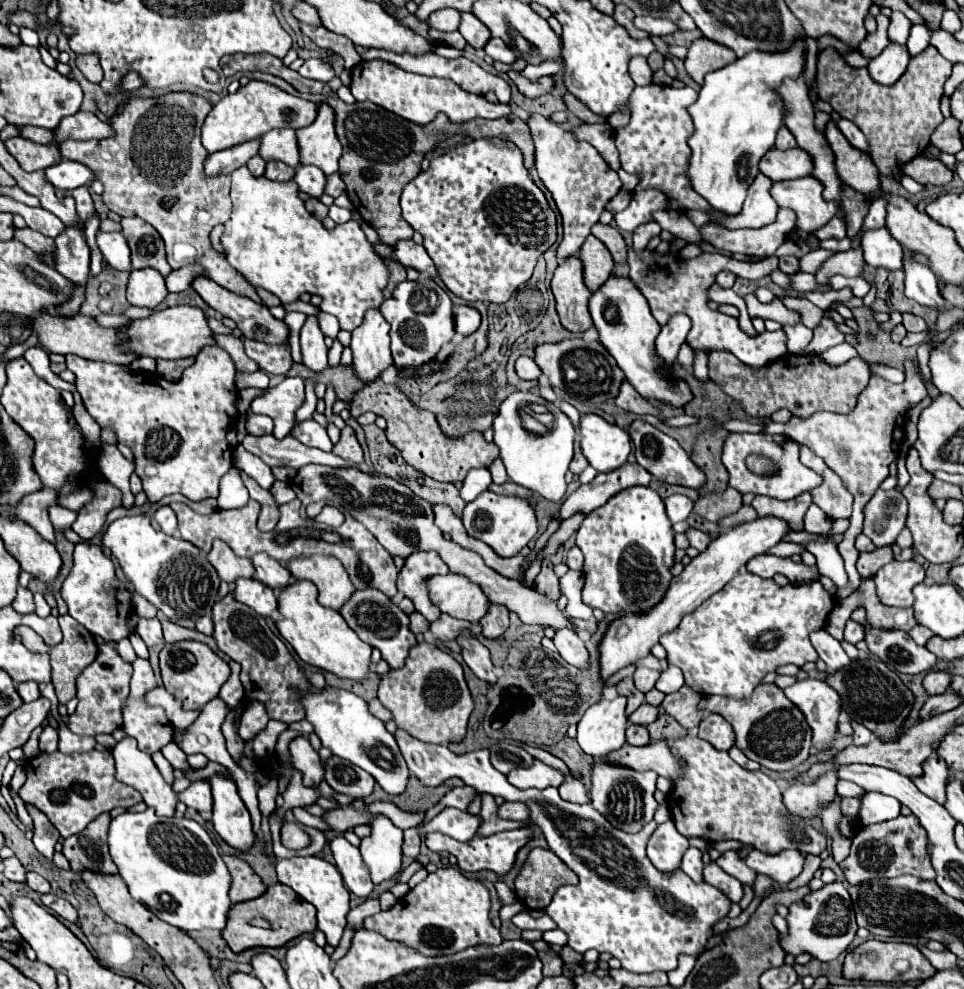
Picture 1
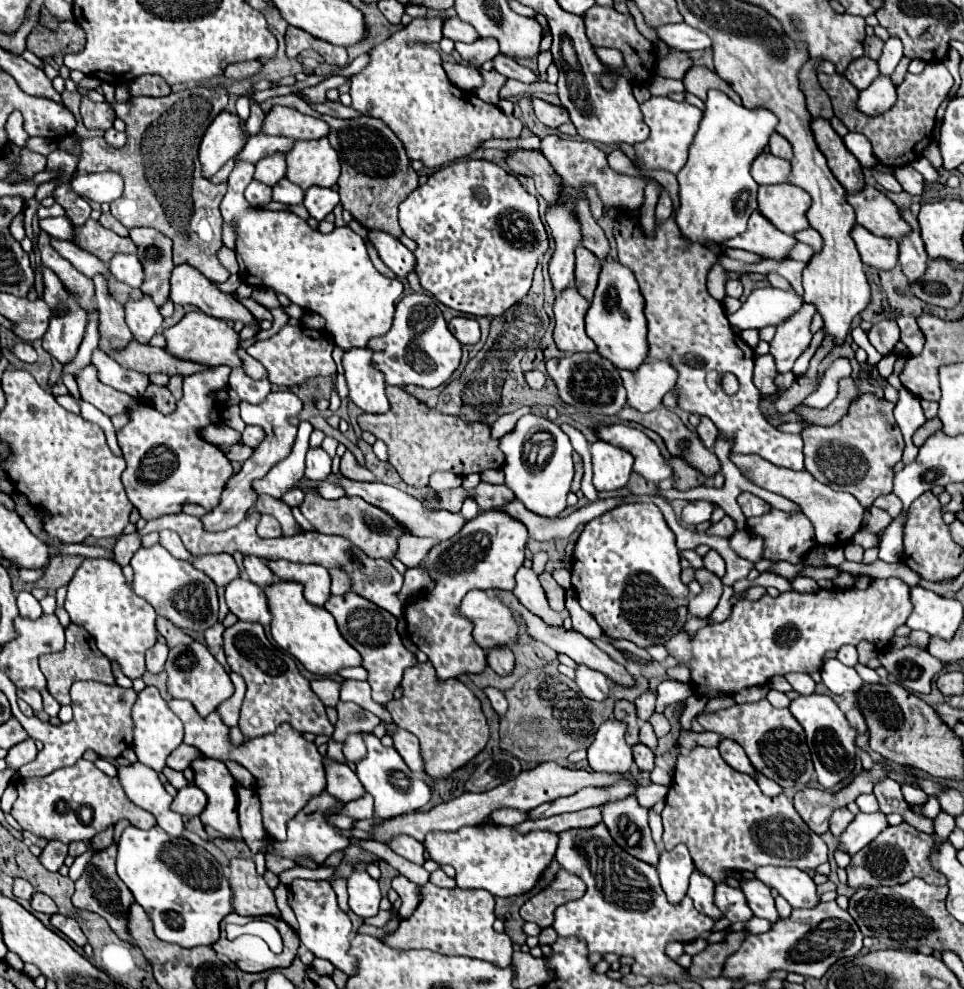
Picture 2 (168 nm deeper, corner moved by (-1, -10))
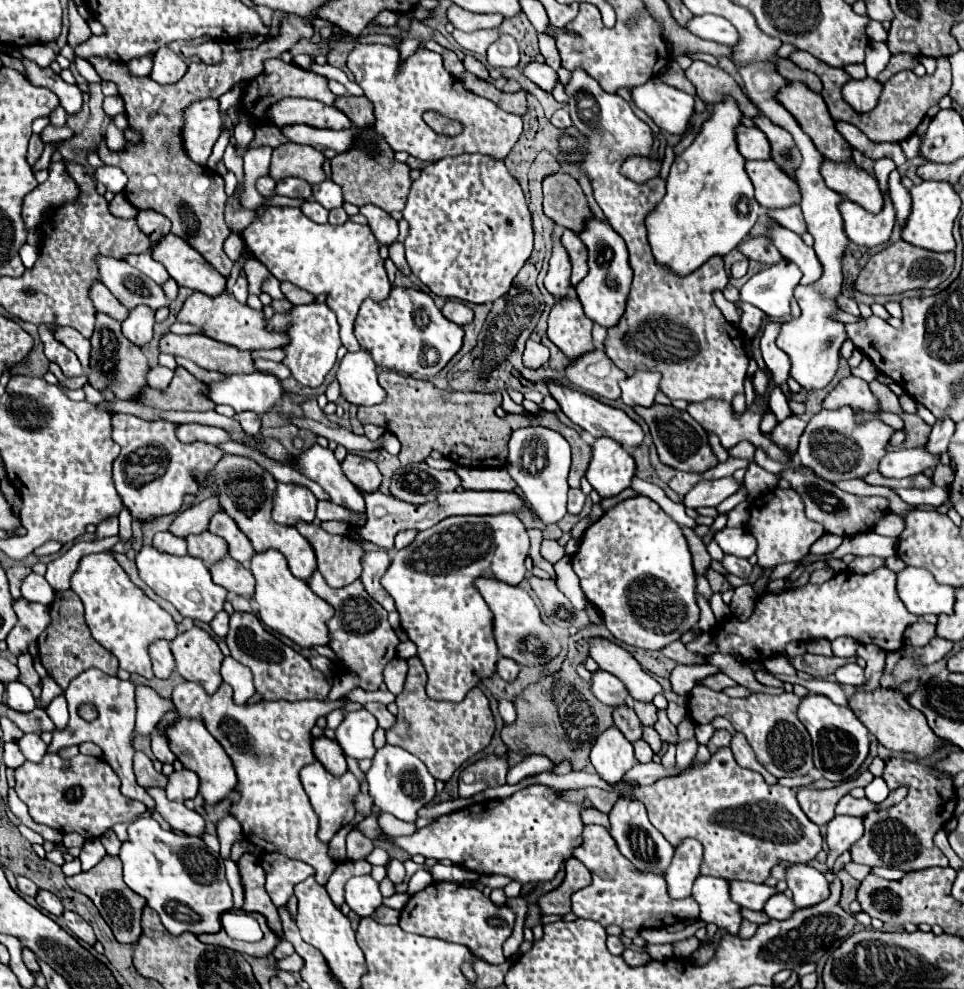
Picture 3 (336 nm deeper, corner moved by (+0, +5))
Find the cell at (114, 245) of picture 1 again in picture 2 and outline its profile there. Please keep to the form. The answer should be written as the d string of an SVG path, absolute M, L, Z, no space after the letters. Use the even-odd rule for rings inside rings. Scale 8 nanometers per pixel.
M114 255L108 267L118 281L128 283L130 287L140 287L144 283L144 269L134 255Z

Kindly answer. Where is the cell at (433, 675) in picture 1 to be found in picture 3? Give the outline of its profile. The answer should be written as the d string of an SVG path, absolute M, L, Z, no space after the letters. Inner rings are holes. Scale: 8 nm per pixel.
M413 656L407 660L407 664L409 672L405 680L405 690L395 700L398 708L397 724L395 728L387 730L387 742L415 754L429 768L433 778L447 782L463 762L467 762L491 742L495 720L489 710L489 700L479 688L471 688L459 704L435 702L425 692L427 672L421 658Z

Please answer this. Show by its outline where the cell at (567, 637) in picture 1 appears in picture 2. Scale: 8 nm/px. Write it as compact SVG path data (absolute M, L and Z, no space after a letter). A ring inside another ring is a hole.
M578 665L578 669L576 669L576 683L578 683L582 695L592 701L604 701L610 695L608 677L594 669L588 669L584 665Z

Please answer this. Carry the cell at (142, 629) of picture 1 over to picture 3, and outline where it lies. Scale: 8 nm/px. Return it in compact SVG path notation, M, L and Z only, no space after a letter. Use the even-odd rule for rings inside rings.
M155 640L149 646L149 658L153 662L153 672L157 678L167 678L171 670L175 668L175 660L173 660L167 640Z

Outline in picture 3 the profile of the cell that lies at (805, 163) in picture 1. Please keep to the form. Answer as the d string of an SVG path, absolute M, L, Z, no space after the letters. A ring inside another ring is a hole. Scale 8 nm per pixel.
M739 126L737 128L737 144L739 144L739 152L747 160L771 160L769 140L755 126Z

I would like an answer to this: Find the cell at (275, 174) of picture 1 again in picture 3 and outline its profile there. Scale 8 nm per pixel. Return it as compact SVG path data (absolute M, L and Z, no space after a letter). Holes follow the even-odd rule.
M293 176L281 178L281 180L277 182L275 192L281 194L281 196L289 196L289 198L305 198L305 200L311 198L311 186L309 186L305 180L293 178Z

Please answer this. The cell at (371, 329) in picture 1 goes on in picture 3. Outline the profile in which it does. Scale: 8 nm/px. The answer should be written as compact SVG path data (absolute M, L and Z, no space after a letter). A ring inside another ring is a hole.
M367 350L347 352L339 362L337 380L341 384L341 396L357 406L381 404L387 392L377 382L377 366Z

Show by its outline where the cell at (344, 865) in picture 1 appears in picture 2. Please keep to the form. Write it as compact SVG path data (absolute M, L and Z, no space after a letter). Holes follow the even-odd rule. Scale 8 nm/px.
M352 871L348 877L348 895L348 905L358 917L368 919L378 913L378 903L382 899L380 887L366 871Z

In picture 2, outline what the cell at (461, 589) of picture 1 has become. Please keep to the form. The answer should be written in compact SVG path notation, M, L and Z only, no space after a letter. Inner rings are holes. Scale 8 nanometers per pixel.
M468 591L460 605L462 615L472 619L474 623L474 639L482 649L494 647L510 647L518 641L518 621L500 601L500 597L488 591Z

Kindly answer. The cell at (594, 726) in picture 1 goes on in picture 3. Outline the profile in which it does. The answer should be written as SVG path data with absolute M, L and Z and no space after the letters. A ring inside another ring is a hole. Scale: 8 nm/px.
M611 726L599 734L599 740L595 740L591 748L591 764L603 780L611 784L621 782L623 772L635 764L633 744L621 734L617 726Z

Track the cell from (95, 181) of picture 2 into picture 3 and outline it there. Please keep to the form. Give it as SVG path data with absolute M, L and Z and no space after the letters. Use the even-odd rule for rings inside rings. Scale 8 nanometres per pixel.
M99 166L99 168L95 168L93 178L95 178L97 182L101 182L107 190L115 192L115 194L117 194L117 192L123 192L123 188L125 188L125 184L127 184L127 176L125 176L123 170L117 168L117 166Z

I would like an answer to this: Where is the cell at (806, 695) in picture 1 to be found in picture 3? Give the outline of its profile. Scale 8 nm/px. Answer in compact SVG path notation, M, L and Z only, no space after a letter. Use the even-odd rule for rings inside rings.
M807 694L805 698L801 698L797 716L811 734L813 760L815 760L815 768L821 772L821 776L825 776L827 780L833 780L833 782L851 778L857 772L857 768L863 764L863 760L869 752L869 730L861 724L861 720L855 716L855 712L851 708L833 704L823 694Z

